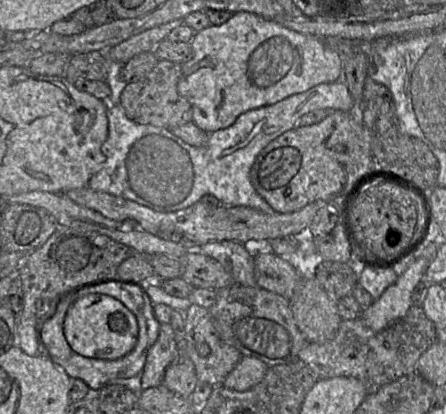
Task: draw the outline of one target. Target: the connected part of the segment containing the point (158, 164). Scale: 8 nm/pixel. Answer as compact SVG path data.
M343 80L316 85L302 93L287 97L275 104L263 106L241 114L228 128L208 135L206 145L193 147L175 136L169 129L141 125L131 121L124 108L107 102L108 137L101 147L106 157L103 167L89 180L88 186L99 192L129 199L159 212L173 212L199 202L204 195L215 196L222 206L242 206L265 213L277 213L258 194L252 185L250 173L260 152L284 132L293 129L306 113L317 109L355 112L355 100Z

